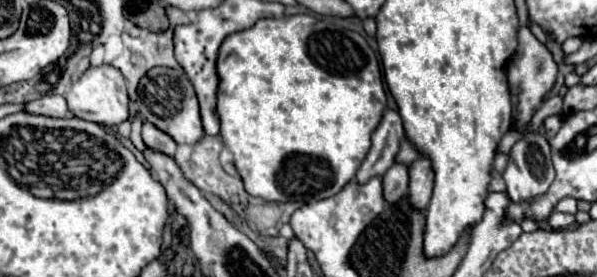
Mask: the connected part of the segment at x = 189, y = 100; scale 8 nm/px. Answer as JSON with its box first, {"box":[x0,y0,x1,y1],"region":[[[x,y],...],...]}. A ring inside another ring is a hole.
{"box":[137,68,203,144],"region":[[[153,68],[143,76],[137,88],[137,108],[145,120],[151,120],[159,130],[167,132],[177,144],[197,144],[203,138],[203,126],[199,116],[199,104],[191,80],[183,70],[173,68]]]}

